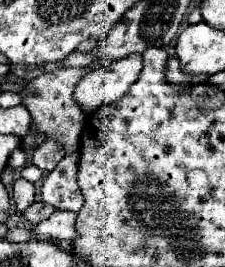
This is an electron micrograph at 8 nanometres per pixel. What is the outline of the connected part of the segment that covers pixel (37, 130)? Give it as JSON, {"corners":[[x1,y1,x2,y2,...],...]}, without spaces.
{"corners":[[59,66,55,70,49,70,49,72,33,78,25,86,23,106,31,114,33,130,29,130,29,134,23,138,23,142,21,142,23,148,37,148,41,142,47,142,47,140,55,140,61,146,61,150,65,150,65,156,73,154,79,148,77,144,79,144,81,130,85,126,85,116,83,116,79,102,73,98,73,90,85,74,87,74,85,66,79,66,79,68]]}

